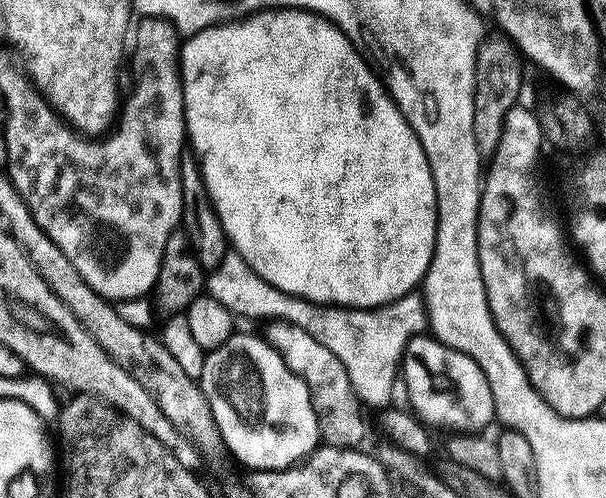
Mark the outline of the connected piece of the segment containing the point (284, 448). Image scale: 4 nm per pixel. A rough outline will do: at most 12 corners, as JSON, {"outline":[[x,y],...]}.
{"outline":[[266,338],[203,356],[223,446],[256,472],[320,446],[309,389]]}

